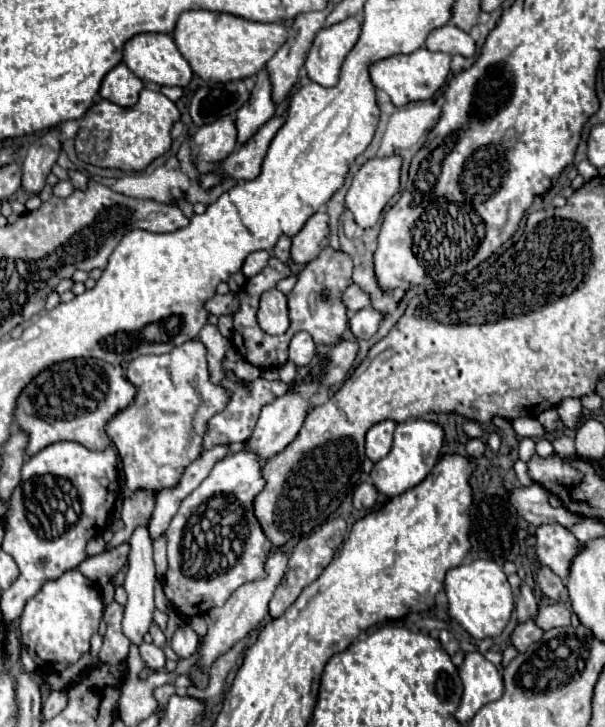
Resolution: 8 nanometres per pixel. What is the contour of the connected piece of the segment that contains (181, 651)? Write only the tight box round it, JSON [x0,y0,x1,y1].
[170,624,198,658]

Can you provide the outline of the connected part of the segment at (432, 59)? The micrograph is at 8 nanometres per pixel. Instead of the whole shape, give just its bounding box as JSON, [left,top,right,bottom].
[370,48,450,106]

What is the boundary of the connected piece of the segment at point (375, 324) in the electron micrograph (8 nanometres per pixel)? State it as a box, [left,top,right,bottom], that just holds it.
[350,308,384,338]

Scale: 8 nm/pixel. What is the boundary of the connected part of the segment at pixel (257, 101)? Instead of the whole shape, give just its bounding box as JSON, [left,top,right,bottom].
[236,70,274,142]

